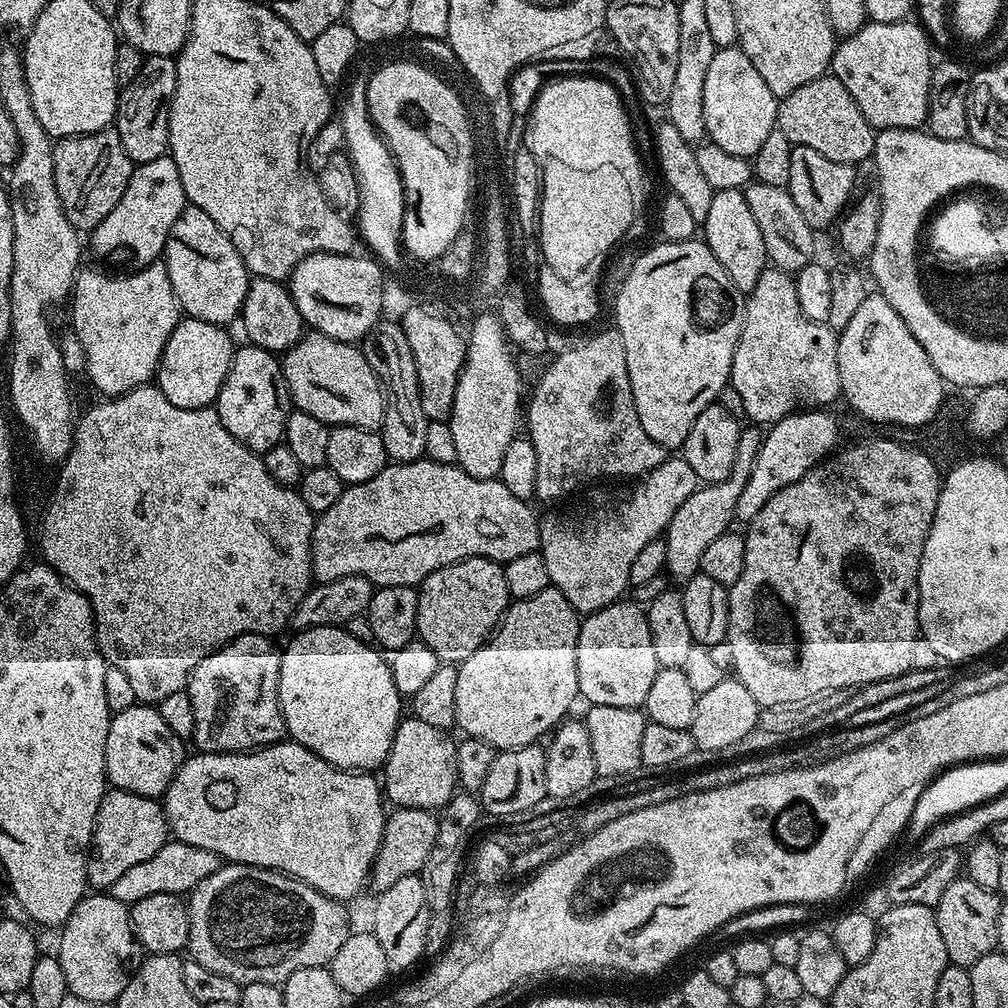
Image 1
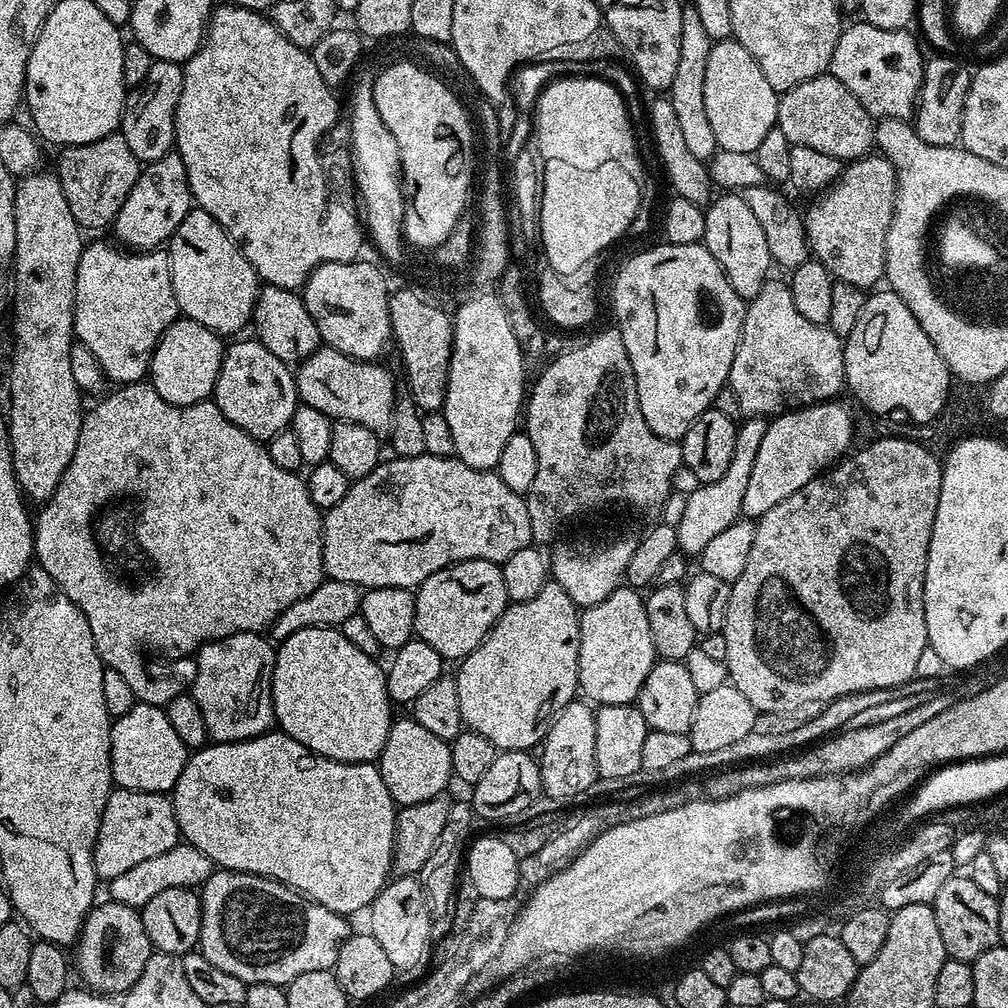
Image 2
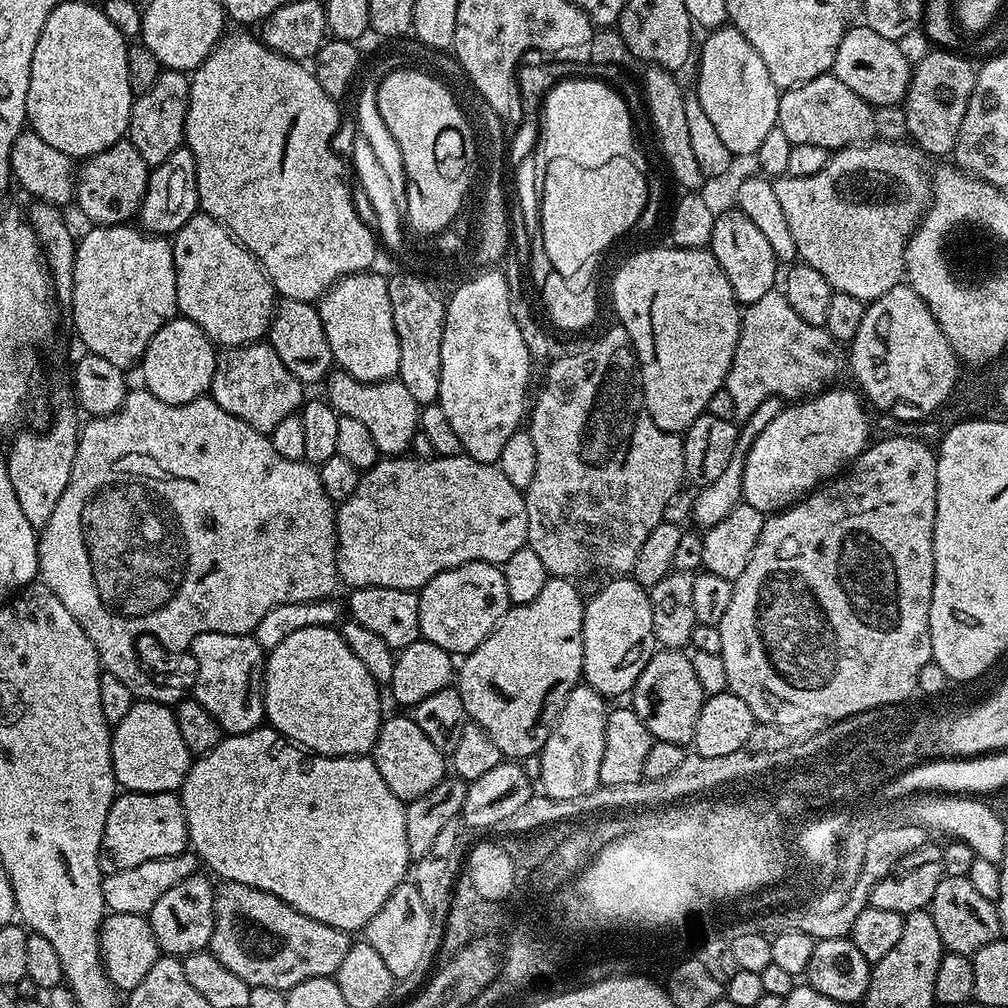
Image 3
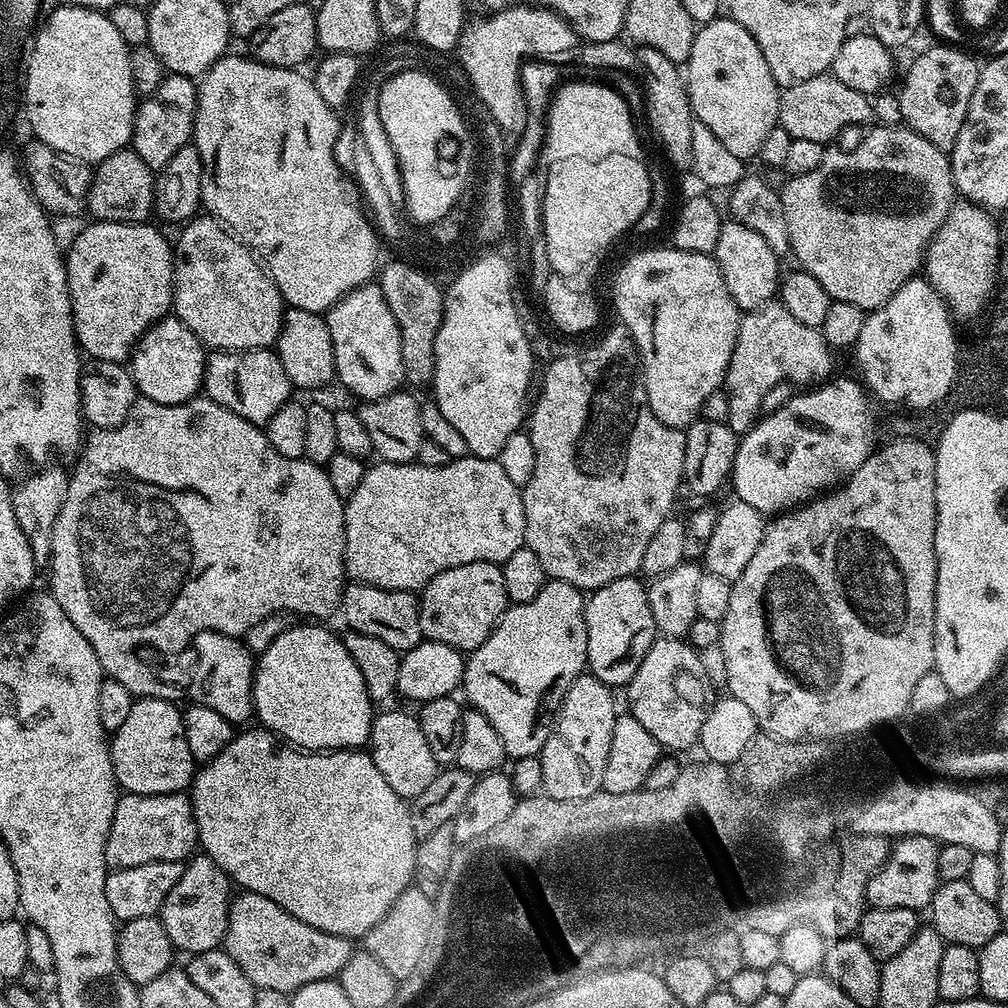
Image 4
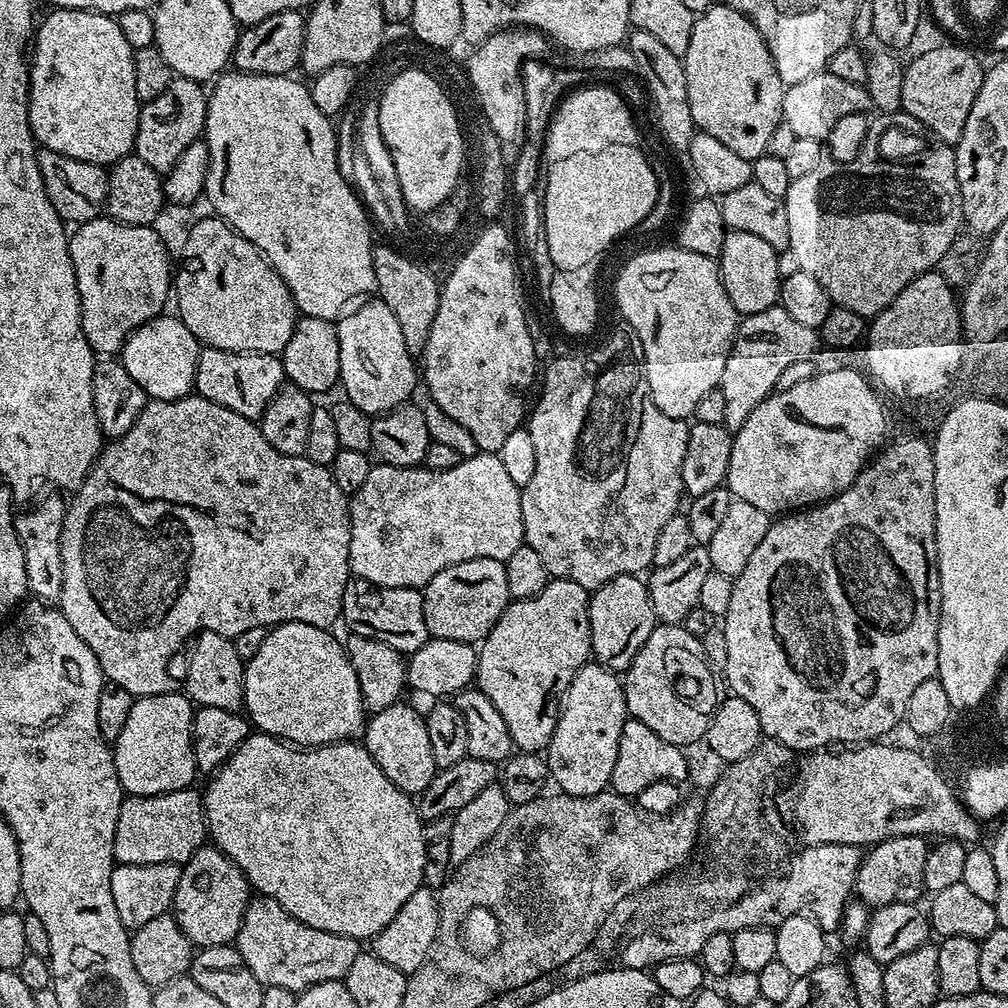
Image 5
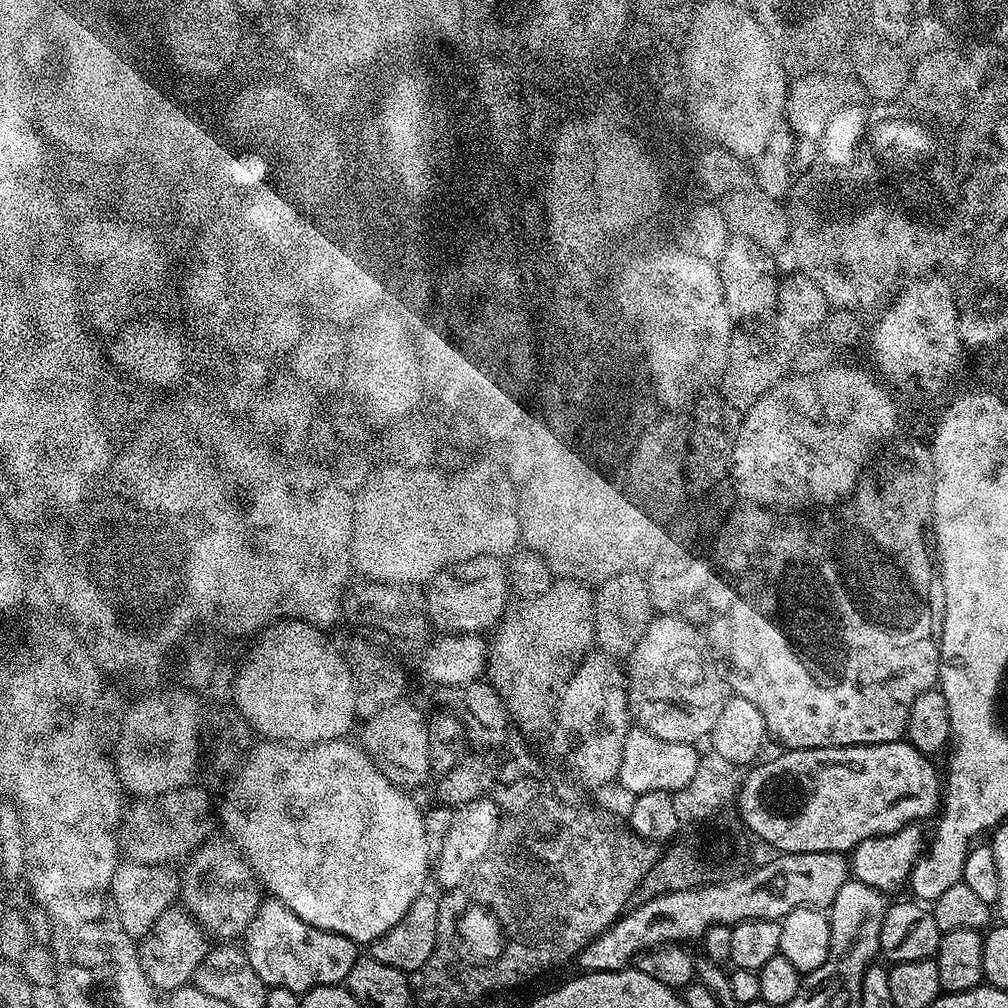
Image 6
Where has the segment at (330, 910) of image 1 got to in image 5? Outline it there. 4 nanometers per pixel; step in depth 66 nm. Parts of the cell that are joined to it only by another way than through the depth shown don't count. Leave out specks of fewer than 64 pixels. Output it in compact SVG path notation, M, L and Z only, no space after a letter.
M261 895L249 899L234 947L242 954L242 962L250 966L250 971L253 972L254 978L258 978L258 982L262 982L265 986L286 986L286 990L297 994L322 982L343 981L344 975L354 963L354 958L358 958L362 951L361 941L342 934L330 934L326 930L314 930L314 926L306 926L298 922L298 918L282 910L282 906L274 902L274 898Z

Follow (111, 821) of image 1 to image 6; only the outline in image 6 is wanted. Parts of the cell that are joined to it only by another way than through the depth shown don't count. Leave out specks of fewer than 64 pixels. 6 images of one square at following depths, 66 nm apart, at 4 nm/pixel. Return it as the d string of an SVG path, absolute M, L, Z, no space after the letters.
M197 786L136 798L125 807L118 837L123 855L133 864L183 865L214 832L214 800Z

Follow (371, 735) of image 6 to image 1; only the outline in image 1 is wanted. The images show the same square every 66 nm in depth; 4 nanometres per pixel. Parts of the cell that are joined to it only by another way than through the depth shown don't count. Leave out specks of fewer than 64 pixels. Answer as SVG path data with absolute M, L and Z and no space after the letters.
M409 715L401 719L396 727L394 742L390 754L384 759L382 769L382 792L396 808L443 809L450 798L456 795L458 785L458 762L456 761L457 741L442 730L434 730L427 722L418 722L418 718Z

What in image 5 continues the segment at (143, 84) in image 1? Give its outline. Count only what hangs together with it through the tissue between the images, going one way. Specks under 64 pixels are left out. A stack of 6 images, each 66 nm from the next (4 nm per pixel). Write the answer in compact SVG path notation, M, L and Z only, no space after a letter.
M176 76L170 86L158 94L158 98L141 103L134 155L158 173L169 172L174 162L182 158L182 150L186 150L190 142L201 139L207 109L208 92L205 85L199 80Z

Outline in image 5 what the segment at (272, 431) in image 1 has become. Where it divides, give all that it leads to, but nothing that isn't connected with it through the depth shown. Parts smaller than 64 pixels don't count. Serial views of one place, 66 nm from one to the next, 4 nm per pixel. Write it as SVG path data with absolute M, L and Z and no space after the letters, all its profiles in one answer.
M201 347L196 366L195 395L206 398L218 406L226 406L226 410L234 410L234 414L242 414L247 420L259 421L266 406L274 398L279 388L286 383L284 362L279 355L271 356L261 352L227 352L217 348Z

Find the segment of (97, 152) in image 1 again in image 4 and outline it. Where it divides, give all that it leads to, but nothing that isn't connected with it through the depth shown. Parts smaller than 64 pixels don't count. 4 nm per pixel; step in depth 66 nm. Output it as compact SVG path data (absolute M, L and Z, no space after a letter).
M131 147L123 148L110 154L110 158L101 160L99 164L95 165L92 173L92 185L88 191L87 215L92 215L91 219L96 222L105 220L123 224L143 224L153 215L155 189L154 170L150 166L146 166L146 162L142 162L142 158L138 158L138 154L132 151Z

